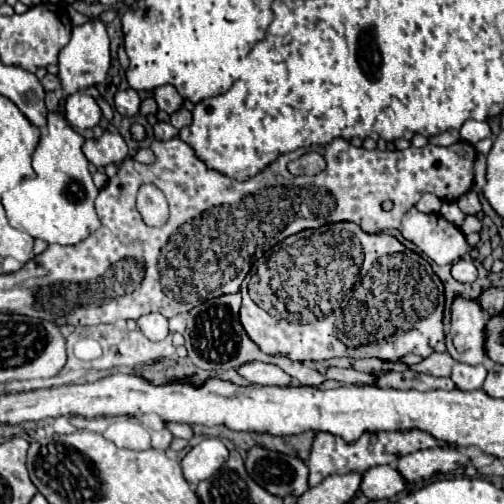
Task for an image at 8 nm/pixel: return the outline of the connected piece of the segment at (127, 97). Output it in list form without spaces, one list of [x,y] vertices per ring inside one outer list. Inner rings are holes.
[[[128,88],[128,90],[122,90],[114,96],[114,102],[116,102],[116,110],[122,114],[122,116],[136,116],[138,114],[138,108],[140,108],[140,96],[136,90]]]

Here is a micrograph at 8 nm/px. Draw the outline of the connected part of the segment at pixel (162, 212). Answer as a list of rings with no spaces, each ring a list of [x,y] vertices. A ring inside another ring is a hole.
[[[142,184],[138,190],[138,212],[148,226],[162,226],[168,220],[166,196],[154,184]]]

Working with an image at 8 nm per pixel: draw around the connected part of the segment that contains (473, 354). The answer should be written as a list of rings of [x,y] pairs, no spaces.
[[[456,296],[450,306],[450,330],[446,332],[448,354],[466,364],[482,364],[484,352],[484,326],[488,316],[478,300]]]

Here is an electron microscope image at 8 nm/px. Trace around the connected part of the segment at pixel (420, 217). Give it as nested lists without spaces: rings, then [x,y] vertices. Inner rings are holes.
[[[416,208],[402,218],[400,232],[430,260],[458,260],[470,248],[456,224],[448,224],[440,214],[424,214]]]

